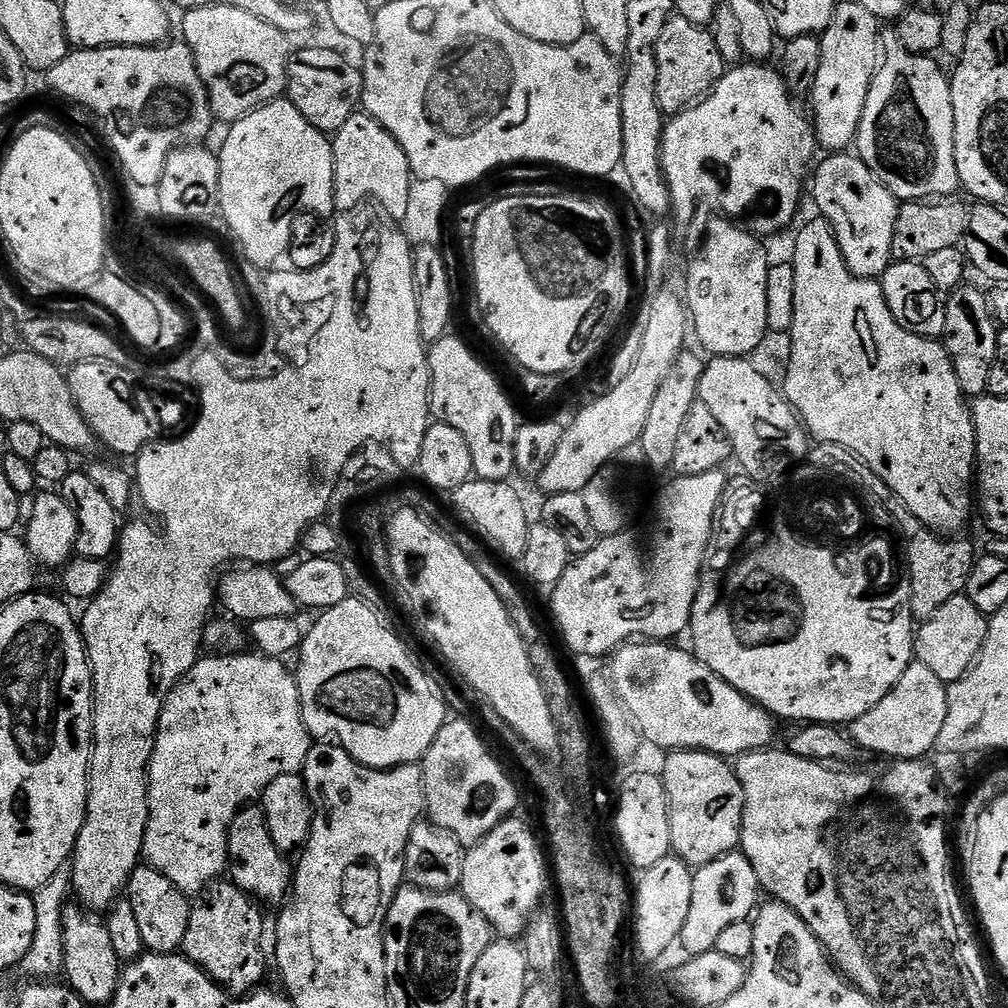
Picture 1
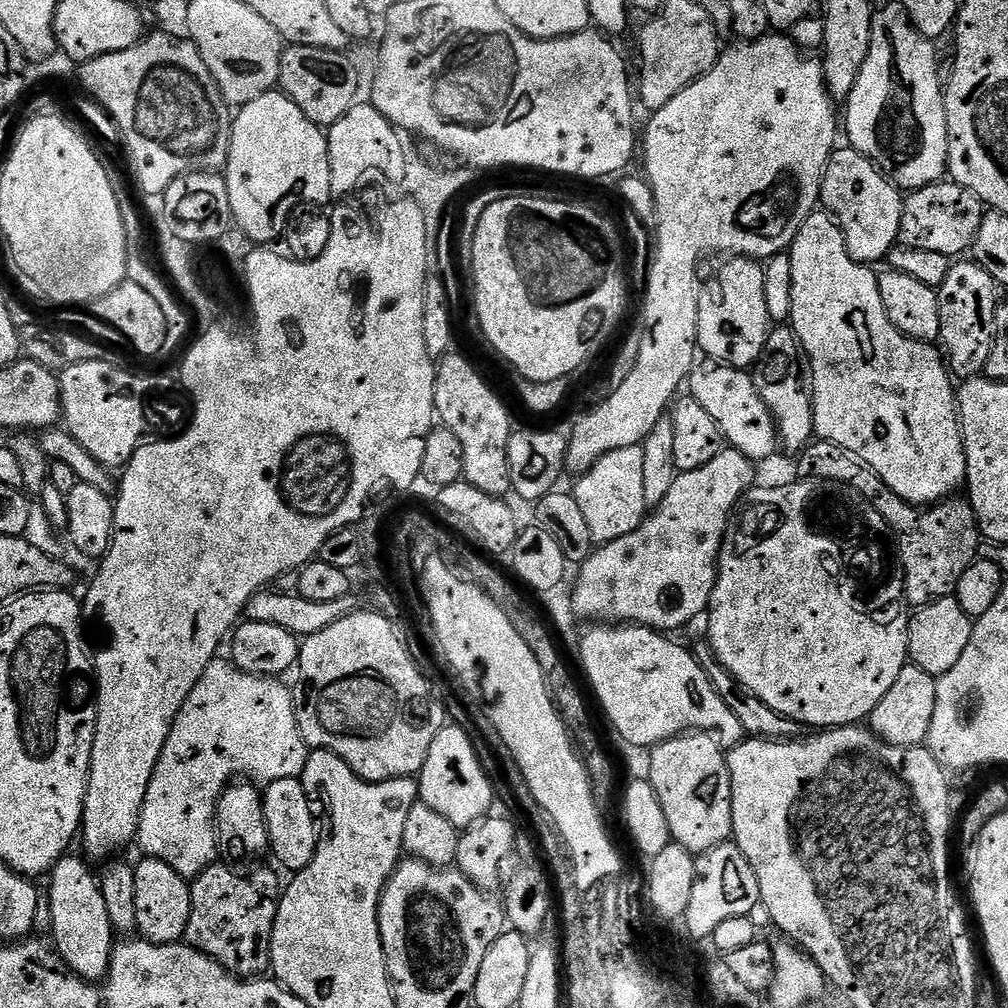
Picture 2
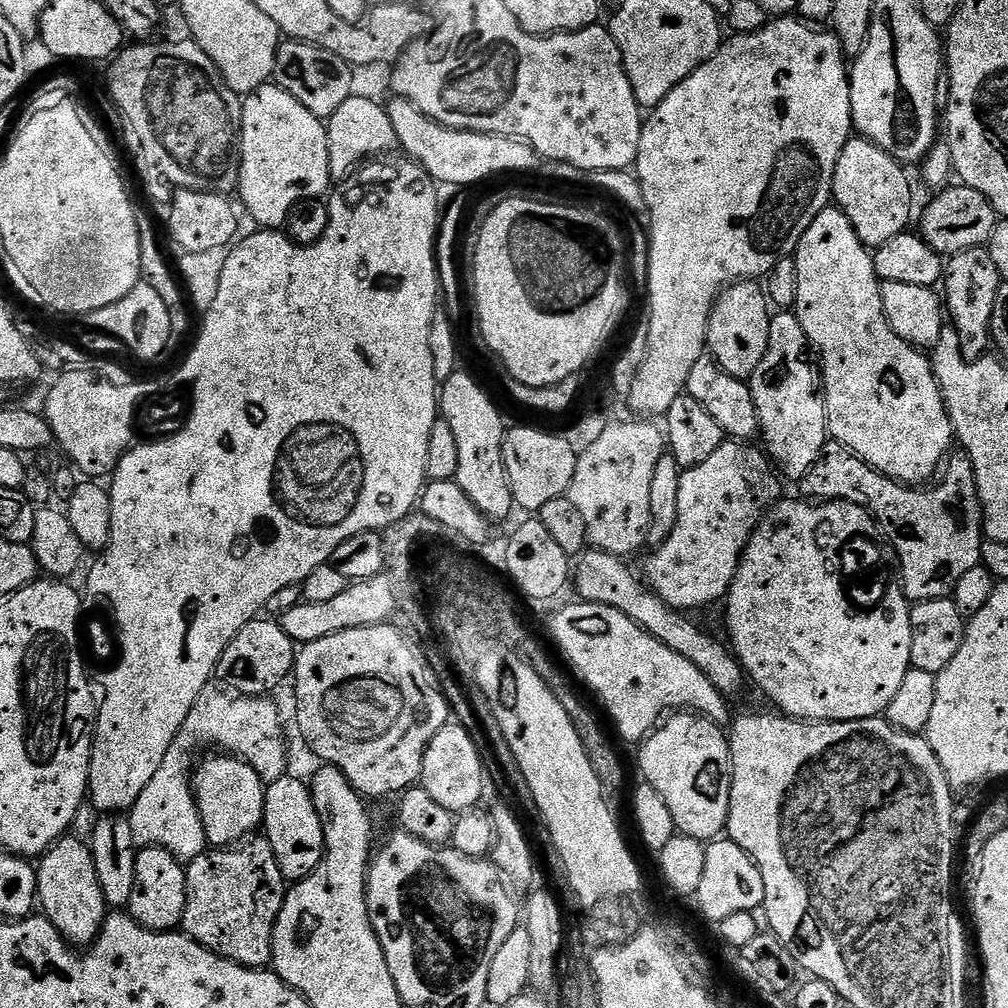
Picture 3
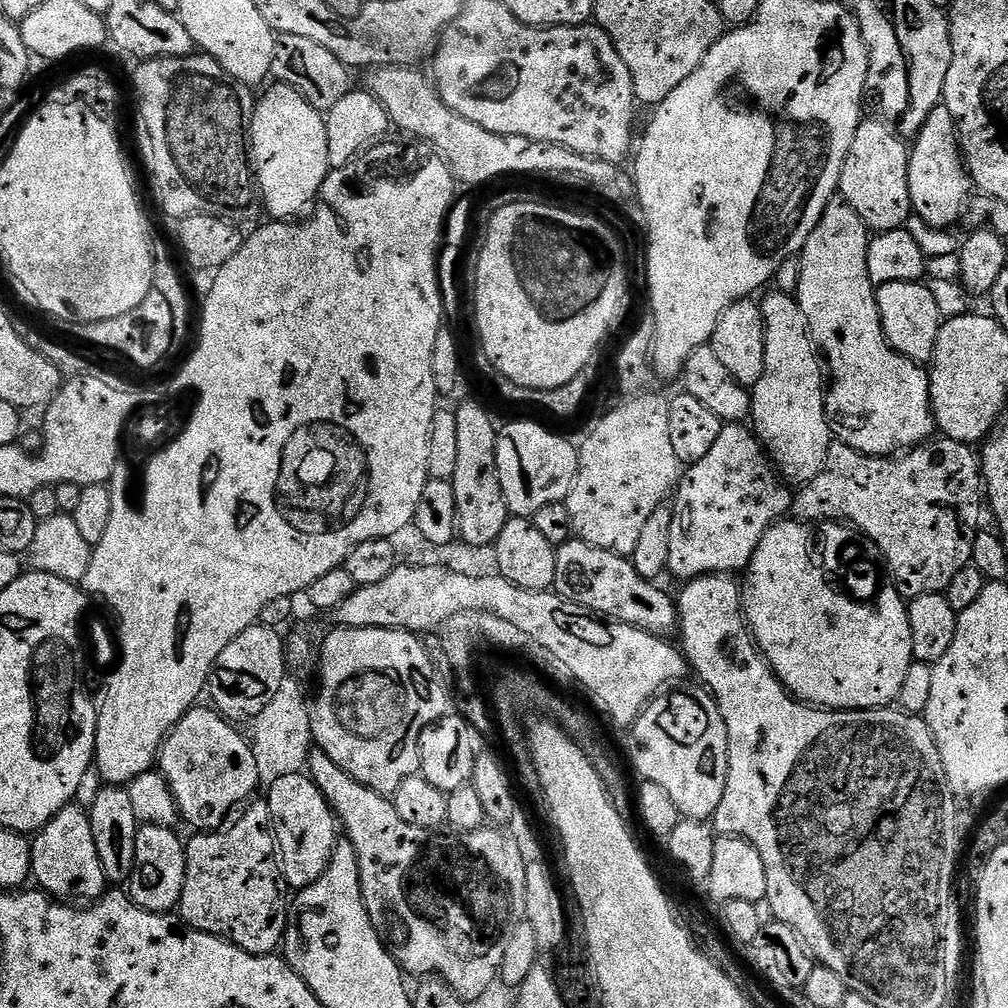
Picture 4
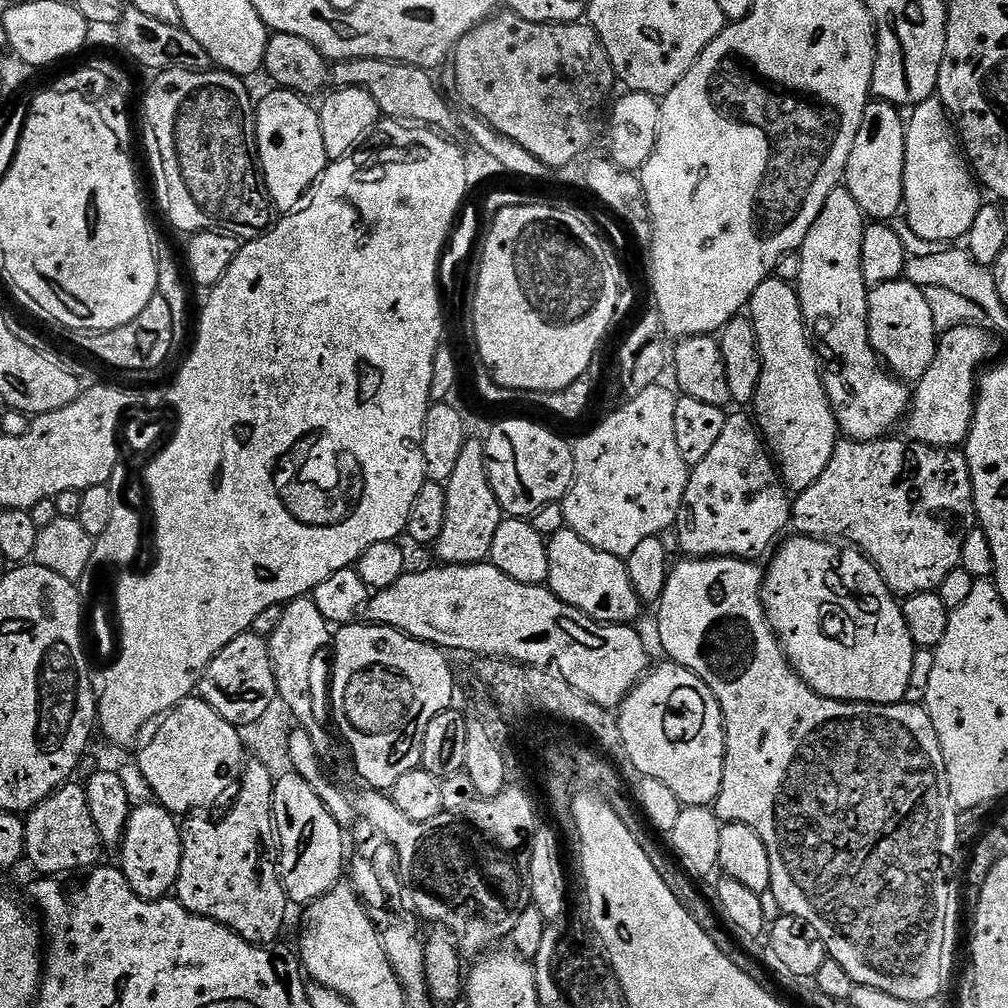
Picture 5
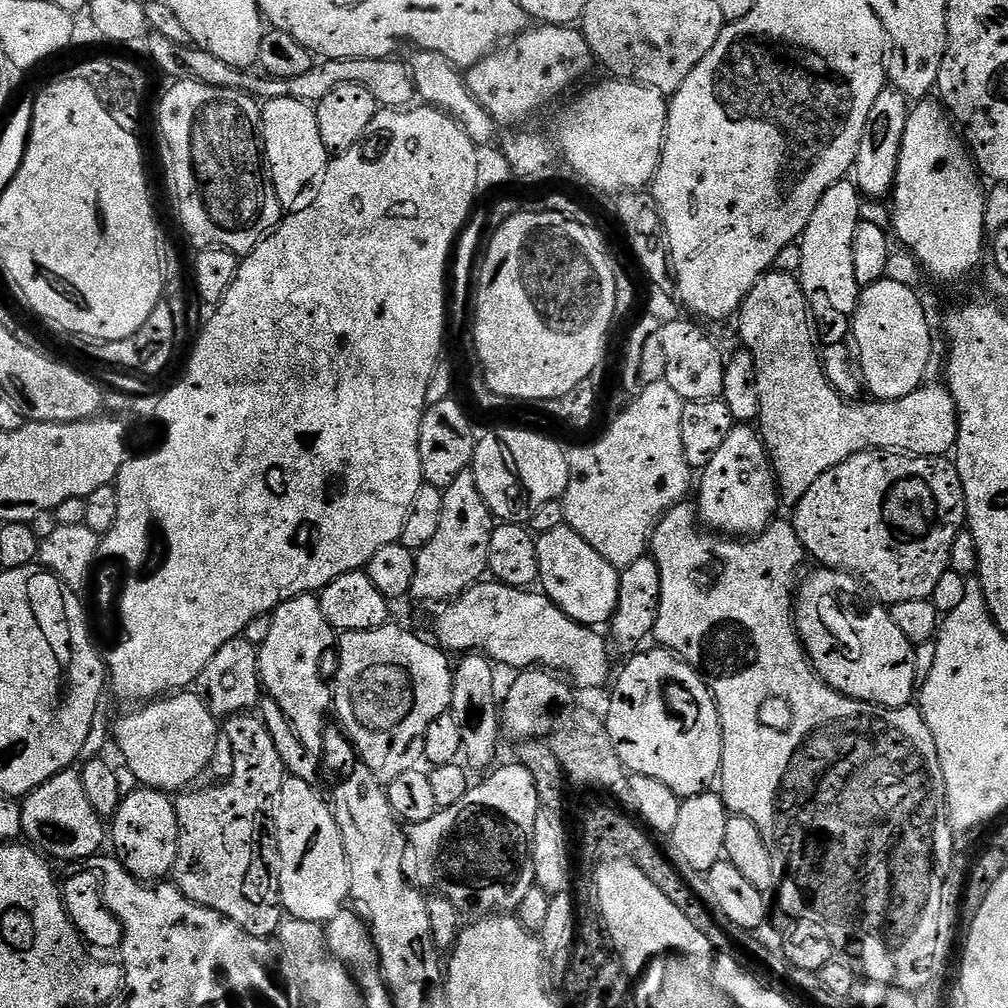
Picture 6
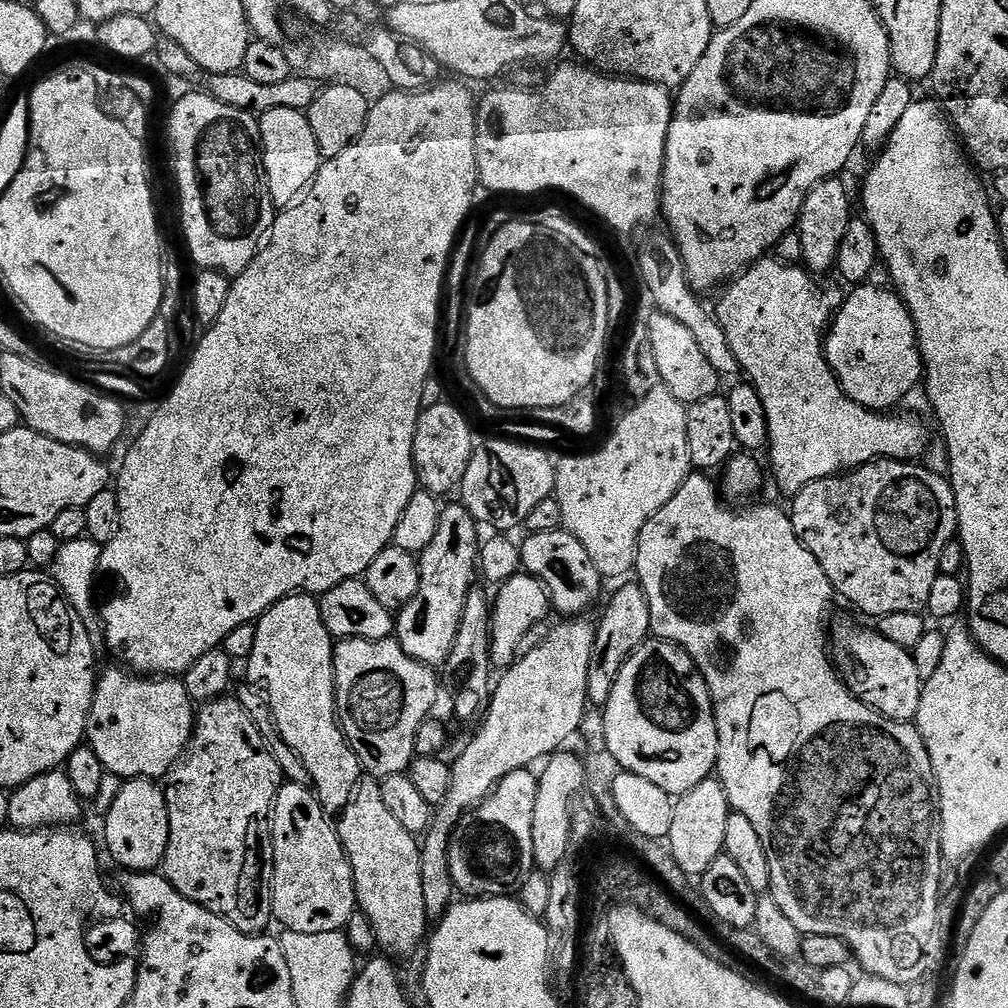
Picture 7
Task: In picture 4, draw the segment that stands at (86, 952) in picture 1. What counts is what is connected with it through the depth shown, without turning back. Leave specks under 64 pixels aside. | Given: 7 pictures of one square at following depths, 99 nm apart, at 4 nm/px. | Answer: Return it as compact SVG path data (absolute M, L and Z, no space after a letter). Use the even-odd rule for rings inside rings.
M73 802L58 810L31 841L31 879L37 880L43 891L60 902L91 902L100 899L106 891L98 846L94 846L94 830L87 811L78 805Z

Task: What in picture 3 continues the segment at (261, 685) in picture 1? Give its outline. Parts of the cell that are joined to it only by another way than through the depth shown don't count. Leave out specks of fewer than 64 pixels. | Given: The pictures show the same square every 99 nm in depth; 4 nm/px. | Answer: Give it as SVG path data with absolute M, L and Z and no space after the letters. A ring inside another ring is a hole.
M220 686L205 688L198 702L194 702L190 714L186 714L186 722L182 722L182 730L178 730L174 742L170 742L170 750L166 750L166 758L162 758L162 766L158 766L154 778L150 778L146 790L138 794L134 806L127 813L130 834L134 834L137 849L164 848L170 854L174 854L177 860L187 862L200 856L209 847L206 830L202 826L202 818L196 805L196 794L192 791L194 761L197 759L196 751L199 748L204 748L207 744L221 744L224 747L221 749L225 753L238 756L250 766L254 766L254 770L258 770L258 774L262 777L275 778L285 775L288 770L289 741L284 738L284 724L280 721L279 710L281 711L277 701L268 696L233 694Z

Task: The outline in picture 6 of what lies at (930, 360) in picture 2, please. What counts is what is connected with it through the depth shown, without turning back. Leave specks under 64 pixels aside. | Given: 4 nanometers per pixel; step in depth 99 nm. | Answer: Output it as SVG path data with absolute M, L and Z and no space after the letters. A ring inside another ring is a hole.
M845 178L830 186L830 190L822 194L822 202L818 202L804 235L798 241L802 250L802 266L798 273L800 288L804 291L808 311L814 314L818 328L820 323L819 339L832 344L822 352L824 373L837 392L845 398L855 397L855 392L862 388L857 361L849 345L840 344L846 340L850 328L849 317L855 312L862 291L860 283L854 278L854 234L862 219L860 200L862 201L862 193L851 179Z

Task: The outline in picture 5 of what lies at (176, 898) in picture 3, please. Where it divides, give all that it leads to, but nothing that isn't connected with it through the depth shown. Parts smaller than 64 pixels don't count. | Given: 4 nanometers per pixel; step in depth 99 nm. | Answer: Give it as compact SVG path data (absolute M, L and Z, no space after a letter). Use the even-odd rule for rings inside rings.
M155 802L137 804L126 822L124 840L120 843L118 867L124 873L130 890L143 900L163 900L175 889L182 866L184 834L177 817Z

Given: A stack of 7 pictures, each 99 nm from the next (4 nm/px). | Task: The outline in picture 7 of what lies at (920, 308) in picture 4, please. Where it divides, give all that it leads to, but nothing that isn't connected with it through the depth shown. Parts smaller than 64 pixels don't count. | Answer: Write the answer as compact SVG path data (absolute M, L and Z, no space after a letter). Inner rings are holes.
M865 282L853 287L852 293L845 298L840 313L837 316L835 313L827 329L824 355L828 357L828 365L835 372L847 396L867 408L888 410L891 409L888 408L891 404L898 403L919 380L921 383L924 361L920 355L916 321L909 311L908 304L891 287L879 288L872 283Z

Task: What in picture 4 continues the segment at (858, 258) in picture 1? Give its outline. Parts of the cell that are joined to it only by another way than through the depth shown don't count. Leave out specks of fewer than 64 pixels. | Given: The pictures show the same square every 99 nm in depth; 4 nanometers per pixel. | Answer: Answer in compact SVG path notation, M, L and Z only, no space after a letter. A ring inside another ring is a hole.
M861 119L858 134L854 134L854 142L850 142L850 154L846 154L846 162L842 166L838 189L839 195L847 200L873 233L905 227L909 223L908 216L913 215L908 185L909 145L891 124L875 119Z

